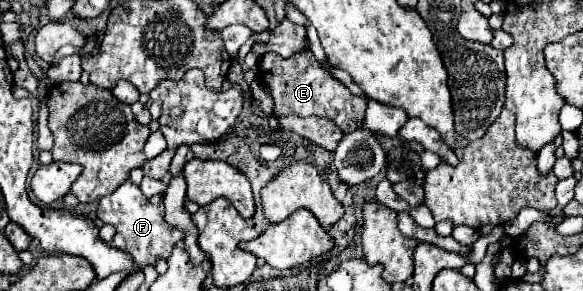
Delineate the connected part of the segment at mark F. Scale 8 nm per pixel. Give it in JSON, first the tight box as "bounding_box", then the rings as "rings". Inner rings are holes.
{"bounding_box":[97,180,183,268],"rings":[[[129,180],[125,184],[121,184],[113,194],[99,200],[97,218],[101,218],[105,224],[115,226],[117,234],[115,234],[111,246],[119,248],[119,250],[129,250],[129,254],[139,264],[139,268],[145,268],[147,264],[155,264],[157,256],[167,258],[171,254],[173,246],[183,240],[183,232],[171,228],[163,220],[163,206],[149,204],[149,200],[143,196],[139,186],[131,184]]]}

